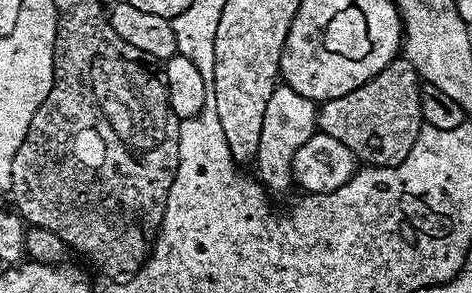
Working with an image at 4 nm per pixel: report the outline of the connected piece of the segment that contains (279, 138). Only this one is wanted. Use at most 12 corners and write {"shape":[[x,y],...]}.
{"shape":[[277,85],[254,160],[269,192],[293,186],[317,104]]}

